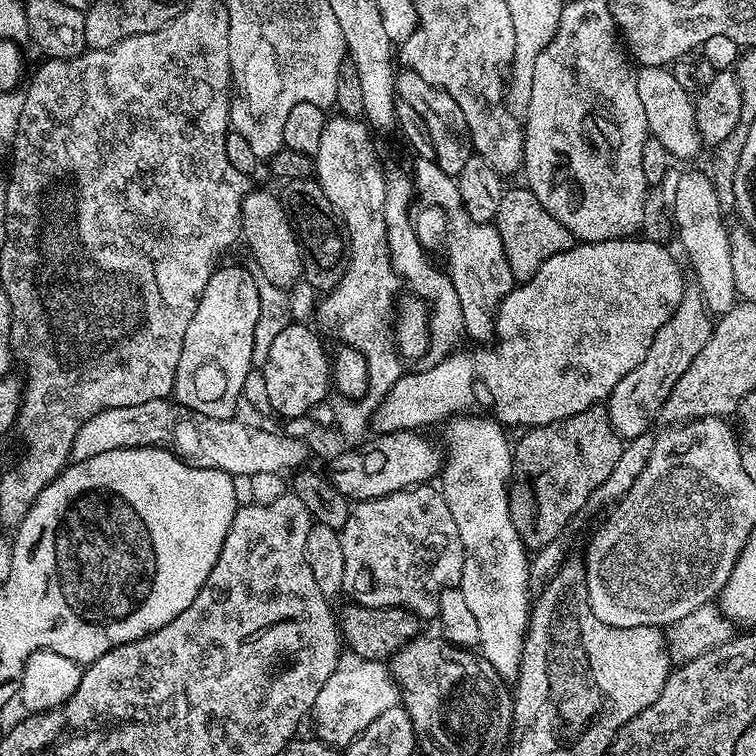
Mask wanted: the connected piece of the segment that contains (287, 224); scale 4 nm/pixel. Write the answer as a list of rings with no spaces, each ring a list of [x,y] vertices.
[[[249,191],[242,202],[240,211],[240,230],[242,240],[248,243],[256,264],[267,283],[276,288],[288,290],[301,279],[302,249],[296,239],[296,231],[292,229],[290,218],[284,209],[284,201],[272,192]]]

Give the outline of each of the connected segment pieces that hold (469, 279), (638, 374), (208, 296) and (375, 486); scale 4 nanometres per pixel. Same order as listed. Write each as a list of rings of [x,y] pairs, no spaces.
[[[419,158],[412,169],[413,185],[417,191],[429,192],[431,203],[441,207],[448,219],[446,249],[449,276],[462,305],[465,335],[471,339],[491,339],[495,335],[495,317],[501,302],[515,288],[516,281],[505,256],[501,236],[495,225],[474,222],[464,209],[459,183],[446,174],[433,160]]]
[[[696,286],[685,287],[684,297],[678,302],[672,317],[660,327],[658,334],[652,339],[646,358],[634,371],[626,374],[626,378],[622,378],[618,386],[614,386],[612,395],[606,401],[612,428],[621,440],[629,442],[638,439],[651,429],[652,419],[654,422],[659,417],[660,408],[666,402],[667,396],[674,390],[682,374],[686,374],[687,368],[706,346],[707,340],[712,337],[713,325],[699,289]]]
[[[220,268],[213,271],[206,282],[204,293],[200,296],[194,310],[190,326],[186,326],[186,338],[182,342],[182,358],[176,371],[174,396],[189,413],[225,419],[233,415],[232,404],[240,404],[244,395],[244,385],[249,383],[248,371],[254,368],[252,362],[252,342],[254,340],[255,322],[259,314],[258,282],[242,268]]]
[[[419,431],[411,432],[385,432],[375,437],[373,444],[365,443],[361,452],[344,452],[332,464],[330,479],[332,485],[349,501],[377,500],[379,496],[400,492],[403,488],[423,485],[437,475],[442,468],[442,452],[435,448],[430,441]]]

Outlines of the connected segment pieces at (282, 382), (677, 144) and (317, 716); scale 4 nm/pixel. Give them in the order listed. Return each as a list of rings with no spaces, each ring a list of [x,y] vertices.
[[[290,322],[285,326],[274,342],[262,366],[262,383],[266,386],[267,397],[273,413],[280,416],[304,416],[311,408],[316,408],[324,400],[324,395],[330,392],[330,356],[324,353],[324,344],[308,329],[304,322]]]
[[[641,67],[636,72],[638,98],[642,101],[642,110],[646,110],[646,122],[651,139],[662,142],[666,150],[677,161],[688,160],[702,149],[700,131],[696,128],[696,110],[693,97],[677,83],[674,74],[667,68]]]
[[[359,661],[352,668],[336,670],[318,692],[310,718],[314,722],[315,737],[329,747],[346,748],[366,726],[386,710],[397,707],[400,691],[391,671],[381,661]]]

